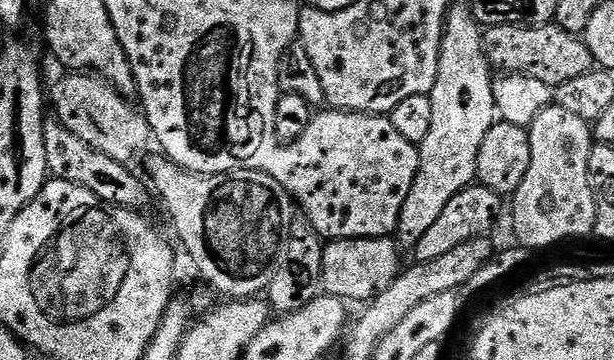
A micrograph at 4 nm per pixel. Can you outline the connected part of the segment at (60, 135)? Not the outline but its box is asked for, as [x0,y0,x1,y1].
[43,117,148,209]

